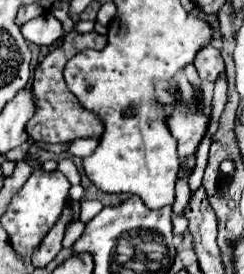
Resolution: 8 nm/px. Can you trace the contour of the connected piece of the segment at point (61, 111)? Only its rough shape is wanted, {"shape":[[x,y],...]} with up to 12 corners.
{"shape":[[69,31],[35,69],[37,143],[103,135],[103,123],[67,89],[65,63],[107,37]]}

